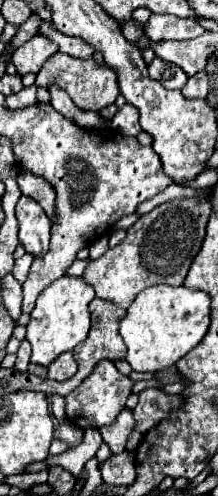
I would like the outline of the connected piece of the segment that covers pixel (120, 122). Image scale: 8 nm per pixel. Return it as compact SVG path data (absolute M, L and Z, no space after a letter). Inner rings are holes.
M127 103L127 105L125 105L123 109L119 109L119 113L111 119L111 125L113 125L117 131L129 135L129 137L135 137L135 135L141 131L141 125L137 125L137 107L133 107L133 105Z

